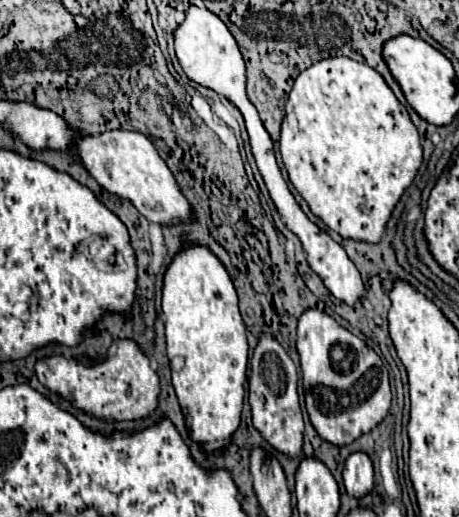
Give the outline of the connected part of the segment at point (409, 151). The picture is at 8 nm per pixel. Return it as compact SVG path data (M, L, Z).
M327 58L297 76L285 110L287 114L281 124L281 156L289 180L305 198L311 212L343 238L379 244L385 238L393 208L423 162L419 132L407 108L397 100L381 74L367 64L359 64L351 58Z

